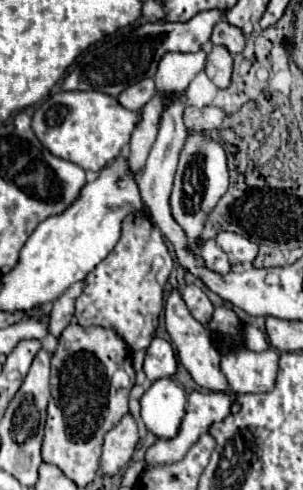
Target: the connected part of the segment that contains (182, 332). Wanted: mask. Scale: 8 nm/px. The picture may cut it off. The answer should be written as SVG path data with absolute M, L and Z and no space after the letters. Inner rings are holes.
M174 289L174 291L168 295L168 299L166 299L164 319L166 319L166 331L168 331L170 339L172 339L172 345L176 345L180 363L188 369L188 373L194 377L194 381L196 381L200 387L210 389L210 391L228 391L226 377L224 377L222 371L220 371L220 353L218 353L218 349L214 347L214 343L212 343L212 339L210 339L210 333L206 331L206 327L204 327L202 323L198 323L198 321L190 315L190 311L188 311L188 307L186 307L186 303L184 303L180 291L176 291L176 289Z

